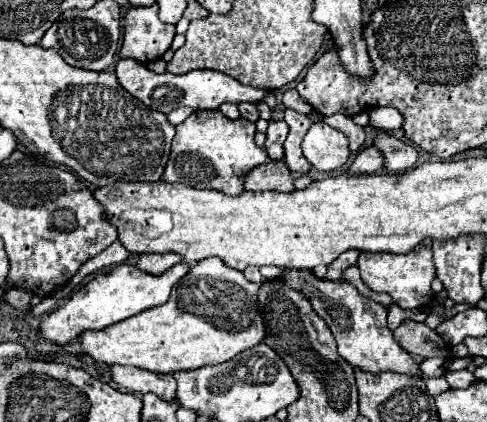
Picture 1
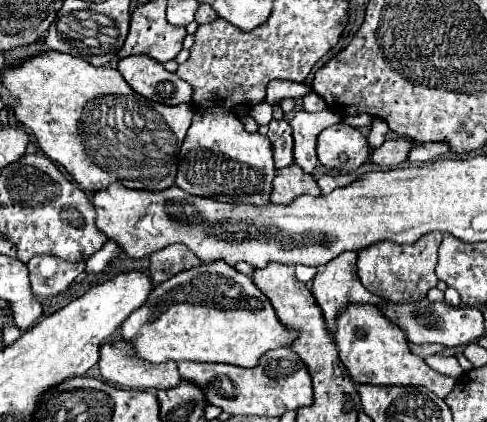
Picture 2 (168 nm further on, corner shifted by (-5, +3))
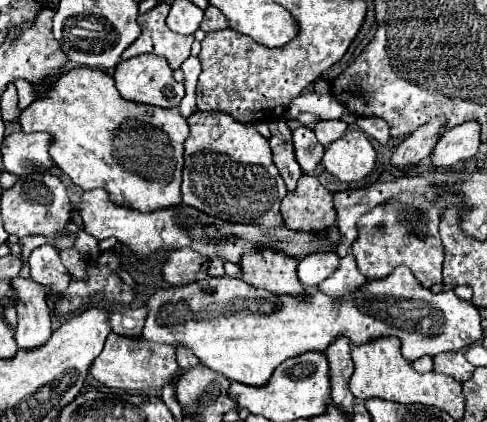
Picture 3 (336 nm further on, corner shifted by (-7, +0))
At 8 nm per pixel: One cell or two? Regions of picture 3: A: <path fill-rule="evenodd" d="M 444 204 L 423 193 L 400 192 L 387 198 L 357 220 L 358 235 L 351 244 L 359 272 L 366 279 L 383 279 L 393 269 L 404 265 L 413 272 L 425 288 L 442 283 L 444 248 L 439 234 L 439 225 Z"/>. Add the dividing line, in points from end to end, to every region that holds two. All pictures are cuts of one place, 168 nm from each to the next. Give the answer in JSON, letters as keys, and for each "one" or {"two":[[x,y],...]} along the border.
{"A":"one"}

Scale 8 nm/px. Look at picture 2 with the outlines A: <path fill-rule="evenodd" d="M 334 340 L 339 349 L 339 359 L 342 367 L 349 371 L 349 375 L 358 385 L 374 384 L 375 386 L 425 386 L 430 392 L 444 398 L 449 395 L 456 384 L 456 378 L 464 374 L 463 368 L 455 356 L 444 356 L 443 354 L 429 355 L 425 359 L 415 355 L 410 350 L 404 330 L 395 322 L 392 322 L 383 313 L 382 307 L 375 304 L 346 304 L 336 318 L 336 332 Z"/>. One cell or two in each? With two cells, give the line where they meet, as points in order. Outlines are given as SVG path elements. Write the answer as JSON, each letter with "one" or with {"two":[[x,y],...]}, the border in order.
{"A":{"two":[[424,359],[436,371],[445,373],[455,379]]}}

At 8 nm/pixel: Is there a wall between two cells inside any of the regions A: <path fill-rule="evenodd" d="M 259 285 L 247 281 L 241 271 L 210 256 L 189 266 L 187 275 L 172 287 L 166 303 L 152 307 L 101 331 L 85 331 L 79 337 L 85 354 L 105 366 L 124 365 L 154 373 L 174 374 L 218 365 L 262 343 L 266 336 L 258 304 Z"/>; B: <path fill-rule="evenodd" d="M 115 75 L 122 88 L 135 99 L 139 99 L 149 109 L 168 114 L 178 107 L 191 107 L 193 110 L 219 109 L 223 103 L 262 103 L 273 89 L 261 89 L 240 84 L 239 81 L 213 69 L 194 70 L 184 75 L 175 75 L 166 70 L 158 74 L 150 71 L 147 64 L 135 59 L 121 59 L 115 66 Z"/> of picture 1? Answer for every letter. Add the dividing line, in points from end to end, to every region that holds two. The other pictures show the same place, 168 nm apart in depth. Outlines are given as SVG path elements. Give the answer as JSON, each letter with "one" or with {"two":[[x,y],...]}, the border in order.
{"A":"one","B":"one"}

